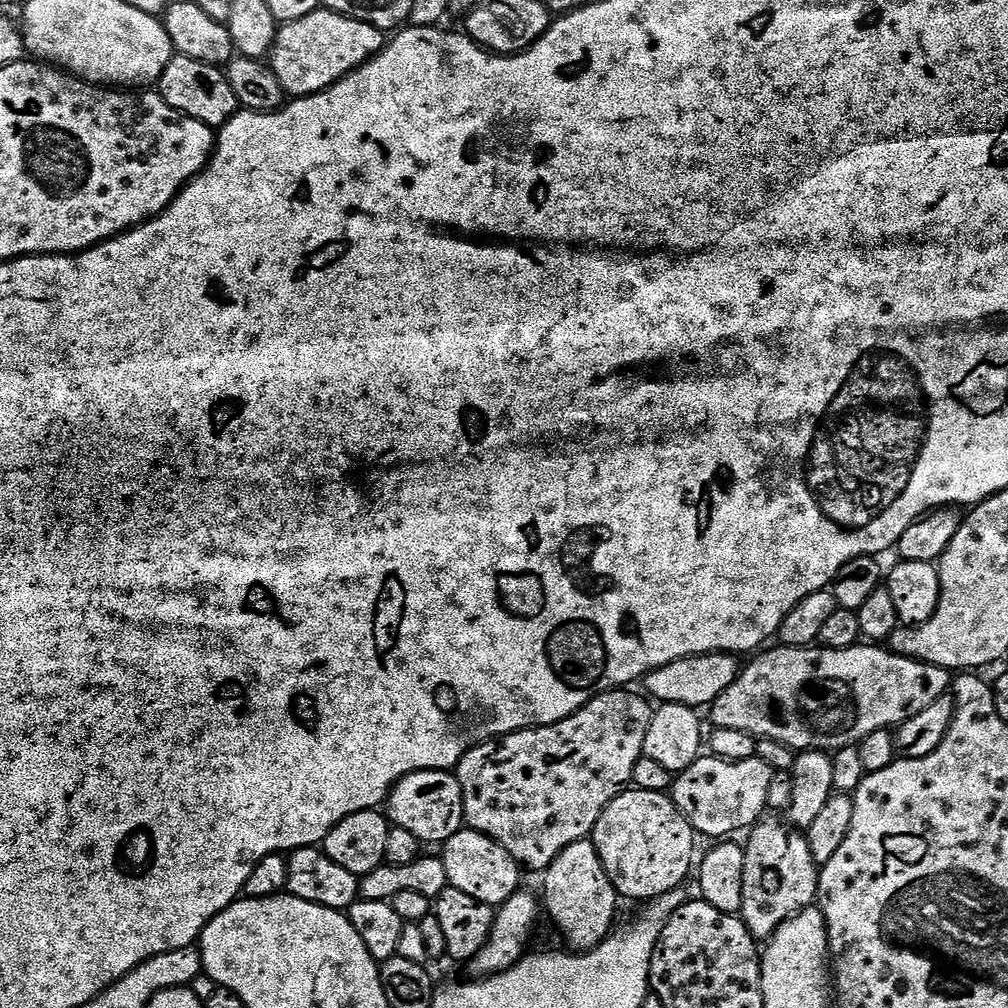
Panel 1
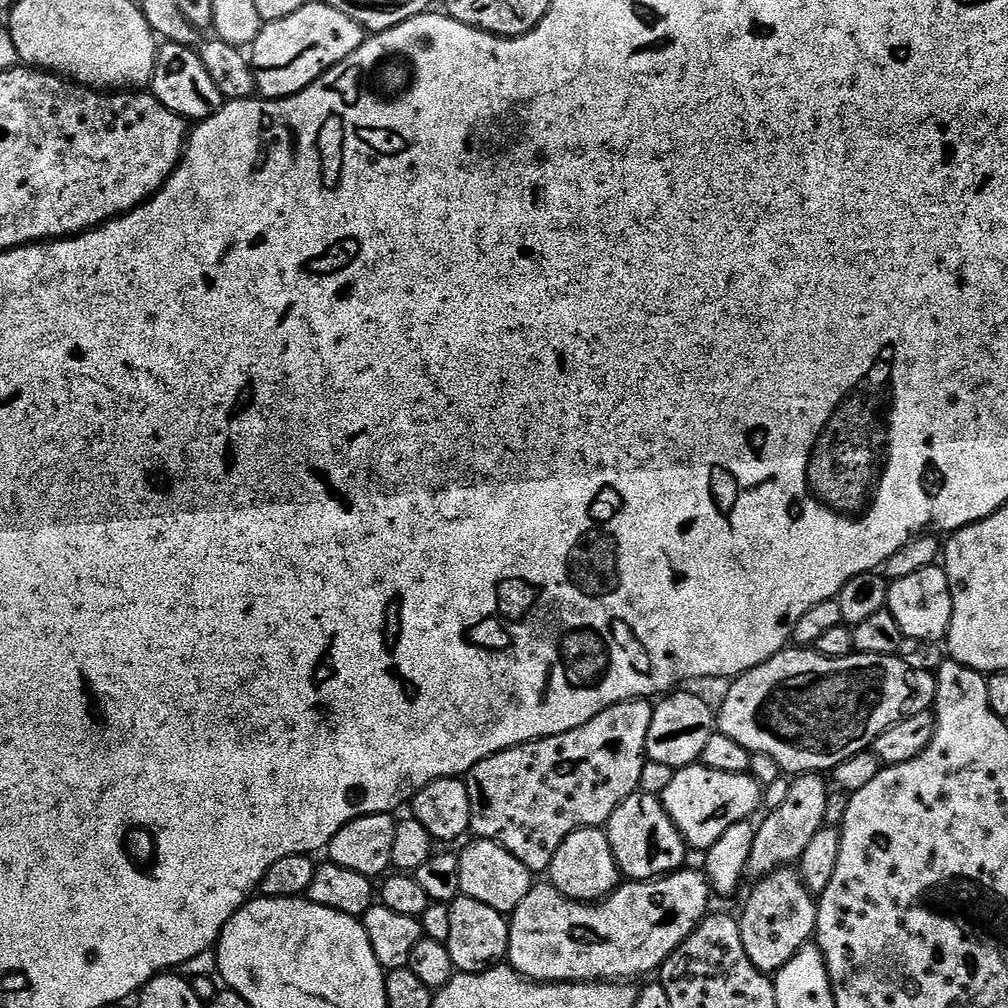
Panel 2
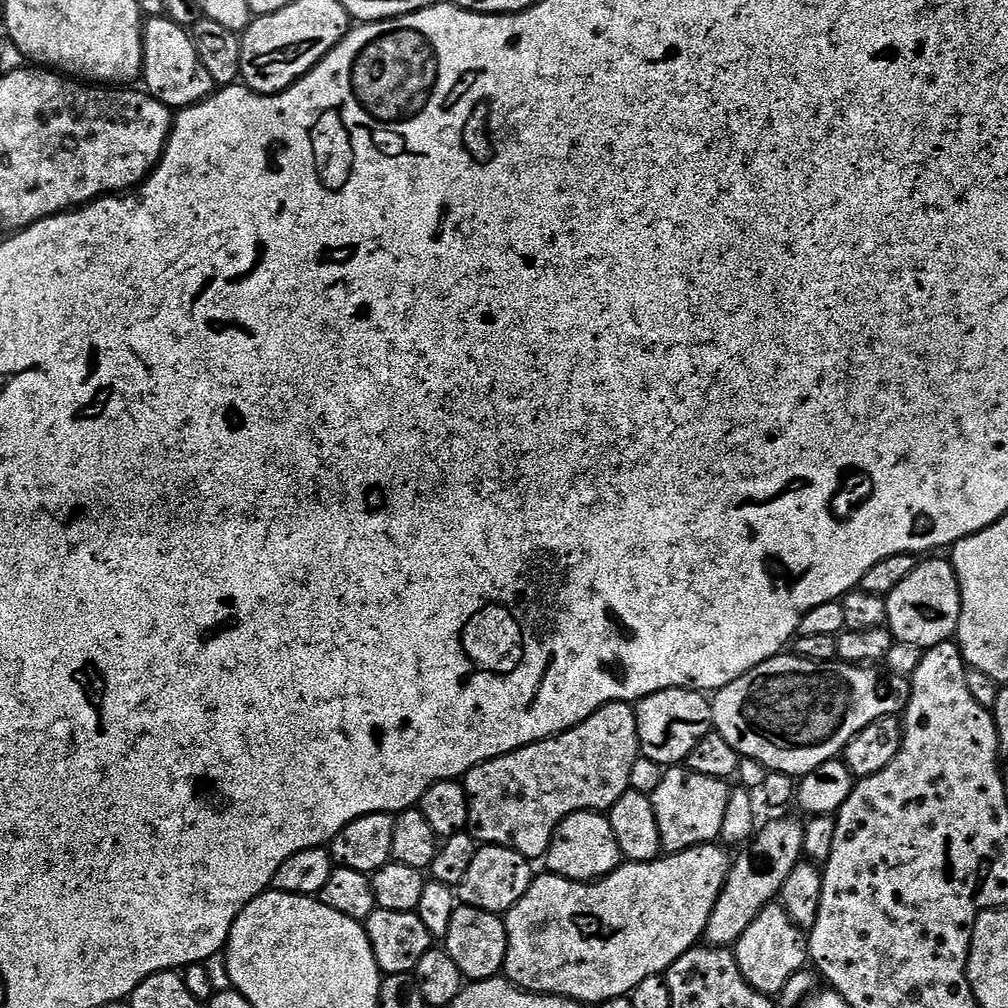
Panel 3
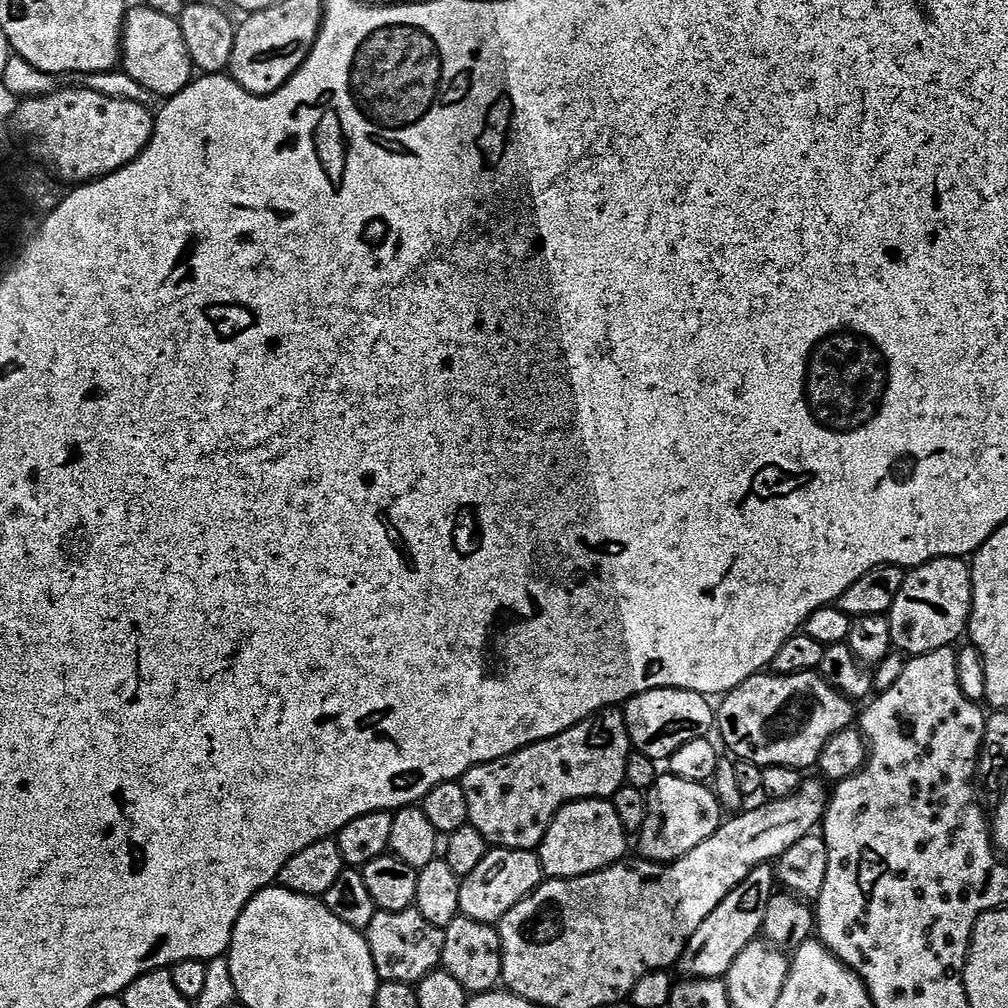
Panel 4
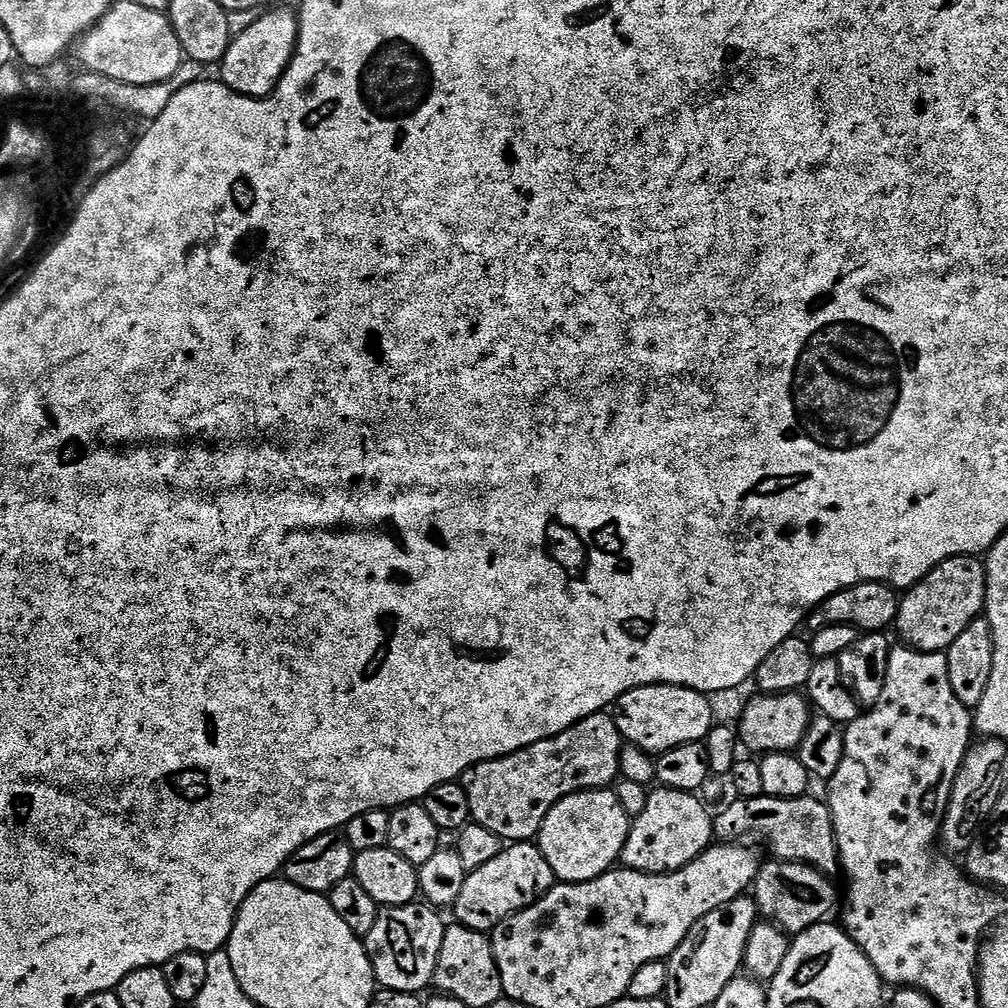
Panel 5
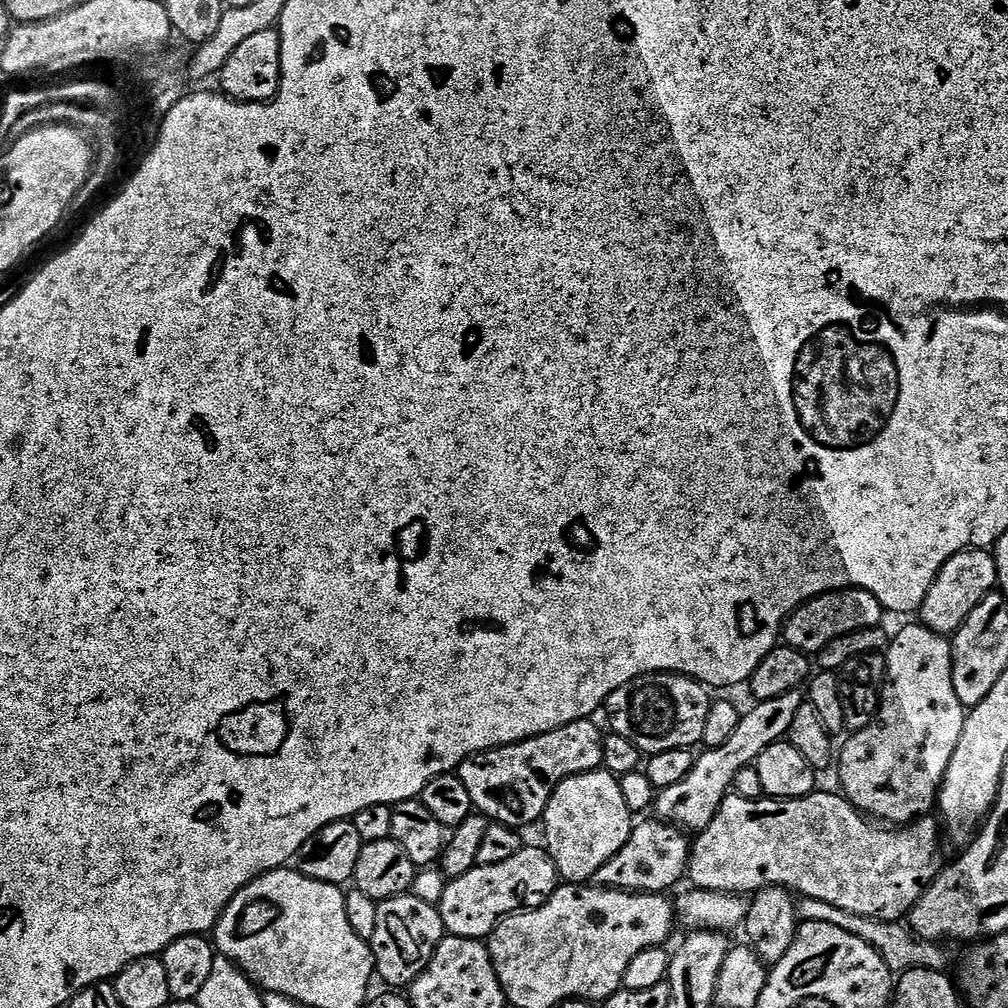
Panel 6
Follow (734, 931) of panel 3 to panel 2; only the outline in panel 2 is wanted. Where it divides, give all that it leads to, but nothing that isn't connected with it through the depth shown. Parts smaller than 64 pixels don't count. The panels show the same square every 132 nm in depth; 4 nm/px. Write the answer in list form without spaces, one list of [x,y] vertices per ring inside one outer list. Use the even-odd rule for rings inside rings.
[[[806,772],[797,775],[786,790],[786,798],[778,810],[768,812],[765,820],[758,824],[754,834],[754,846],[750,846],[750,858],[746,862],[749,877],[769,876],[777,868],[792,866],[799,861],[801,854],[810,846],[814,834],[825,827],[823,814],[826,812],[826,798],[830,793],[828,784],[819,772]]]

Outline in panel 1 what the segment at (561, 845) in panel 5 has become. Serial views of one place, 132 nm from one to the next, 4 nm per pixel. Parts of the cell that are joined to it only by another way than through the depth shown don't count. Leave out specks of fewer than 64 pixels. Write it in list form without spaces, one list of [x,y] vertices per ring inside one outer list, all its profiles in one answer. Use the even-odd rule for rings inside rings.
[[[591,839],[579,840],[566,846],[566,850],[562,850],[558,858],[554,858],[551,866],[544,869],[542,879],[542,904],[546,909],[546,916],[556,923],[556,928],[564,935],[565,942],[569,944],[565,945],[569,949],[577,953],[590,952],[608,939],[617,923],[618,895]]]

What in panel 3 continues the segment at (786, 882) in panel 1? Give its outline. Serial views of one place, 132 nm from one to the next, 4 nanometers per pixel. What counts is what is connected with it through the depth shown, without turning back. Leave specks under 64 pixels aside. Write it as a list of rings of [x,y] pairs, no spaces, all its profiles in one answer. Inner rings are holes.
[[[779,902],[767,904],[760,911],[758,918],[746,926],[746,934],[734,945],[736,961],[750,986],[763,996],[779,997],[781,990],[794,978],[794,974],[805,971],[809,963],[808,942],[805,933],[786,914]]]

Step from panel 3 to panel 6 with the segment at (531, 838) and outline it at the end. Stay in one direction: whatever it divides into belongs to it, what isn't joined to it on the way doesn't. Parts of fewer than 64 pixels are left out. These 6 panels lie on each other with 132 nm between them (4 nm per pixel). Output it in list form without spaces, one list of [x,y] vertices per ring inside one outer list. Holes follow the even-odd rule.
[[[589,718],[570,722],[558,730],[550,730],[546,734],[532,736],[528,740],[519,740],[516,744],[503,744],[500,748],[489,748],[487,752],[463,760],[458,769],[462,786],[470,793],[470,802],[479,815],[487,816],[489,821],[505,824],[507,828],[525,830],[532,823],[539,821],[544,815],[546,806],[554,794],[554,790],[562,781],[571,776],[595,772],[603,765],[602,742],[605,733],[600,732],[595,719]]]

